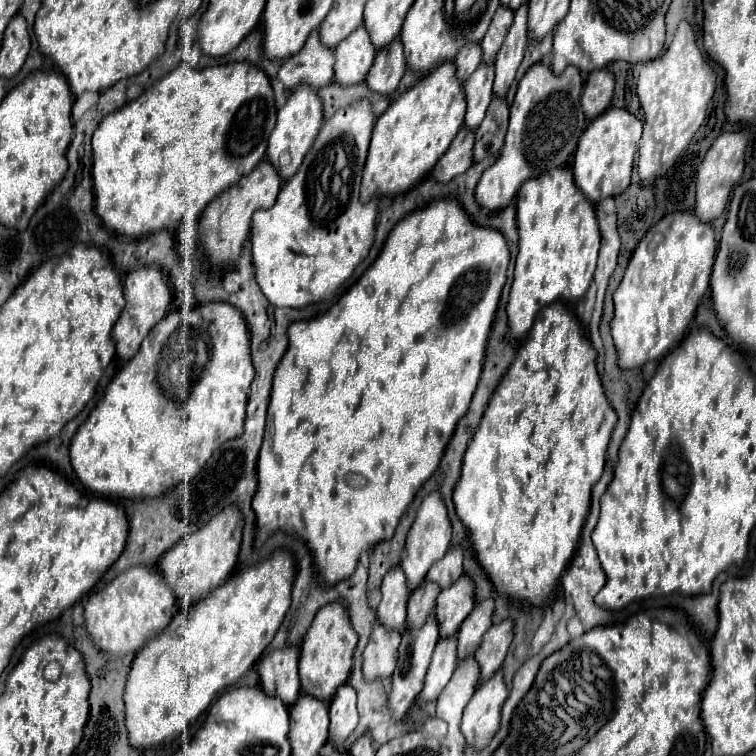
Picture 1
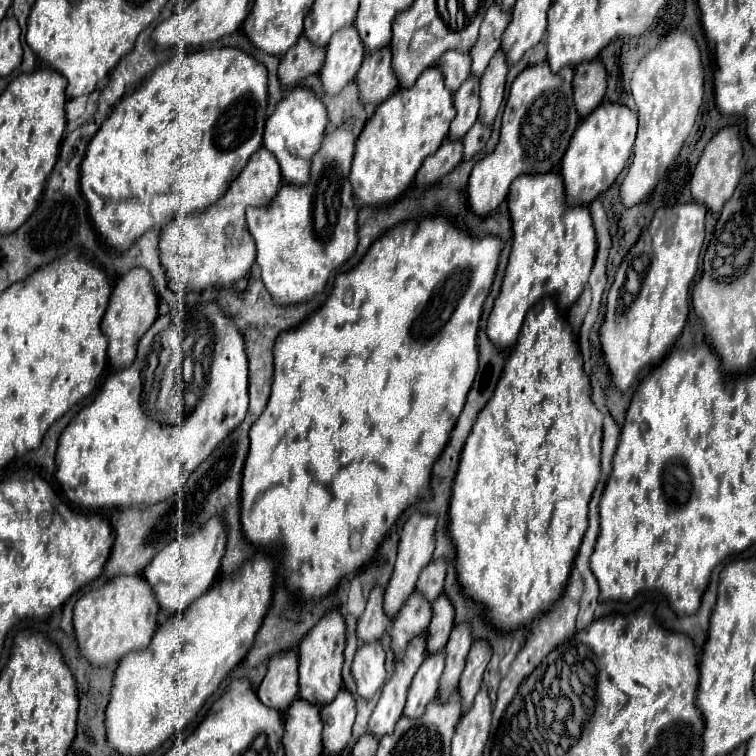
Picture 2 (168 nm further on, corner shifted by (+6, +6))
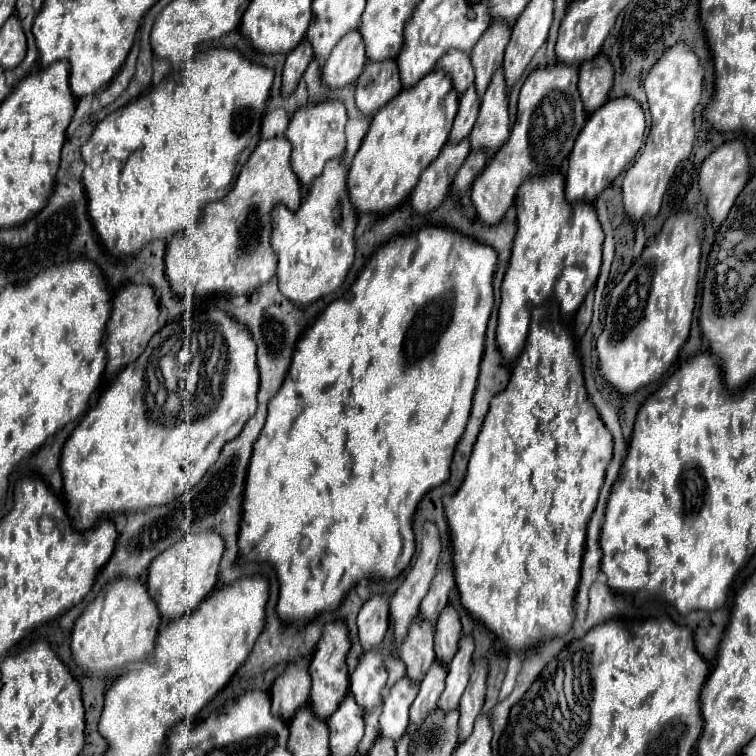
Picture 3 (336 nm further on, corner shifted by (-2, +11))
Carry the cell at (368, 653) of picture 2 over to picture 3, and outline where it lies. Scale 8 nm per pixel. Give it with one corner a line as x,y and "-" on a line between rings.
370,649
360,657
356,671
350,675
350,691
356,703
368,713
382,703
382,691
388,681
388,669
380,649

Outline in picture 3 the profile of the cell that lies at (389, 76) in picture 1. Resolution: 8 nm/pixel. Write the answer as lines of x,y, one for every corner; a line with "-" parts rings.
394,59
366,63
356,85
356,107
372,117
382,105
396,97
402,89
398,67

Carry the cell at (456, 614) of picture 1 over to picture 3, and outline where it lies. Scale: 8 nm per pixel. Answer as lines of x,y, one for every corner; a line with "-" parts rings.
444,607
436,621
436,639
434,639
434,651
436,659
448,665
452,657
456,655
460,639
460,617
454,607

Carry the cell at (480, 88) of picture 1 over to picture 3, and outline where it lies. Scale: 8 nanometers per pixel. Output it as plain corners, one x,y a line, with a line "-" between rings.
474,85
460,97
460,109
458,109
458,115
454,119
454,127
450,131
450,143
458,143
462,139
466,139
472,131
472,127
476,125
476,119
478,119
478,113
480,113
480,97
476,95
476,89

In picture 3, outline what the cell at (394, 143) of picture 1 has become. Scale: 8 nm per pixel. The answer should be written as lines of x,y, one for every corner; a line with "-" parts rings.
432,71
412,89
400,91
380,109
350,165
348,193
358,213
390,211
406,201
416,187
422,171
436,159
446,145
452,121
458,113
458,93
444,71

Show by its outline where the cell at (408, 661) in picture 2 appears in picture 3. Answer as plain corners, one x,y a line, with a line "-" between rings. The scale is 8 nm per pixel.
400,679
394,683
384,697
380,713
380,735
396,741
408,729
408,709
418,693
418,685
410,679

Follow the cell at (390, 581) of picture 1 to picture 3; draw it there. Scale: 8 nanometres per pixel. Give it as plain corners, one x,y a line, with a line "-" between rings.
372,595
370,601
358,613
358,637
364,651
372,647
380,647
382,639
388,631
388,611
390,597
388,595

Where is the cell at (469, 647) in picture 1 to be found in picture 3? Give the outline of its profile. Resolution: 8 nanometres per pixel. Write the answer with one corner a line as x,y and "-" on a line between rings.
462,635
458,643
458,653
448,663
448,677
446,677
446,689
440,695
438,707
448,713
452,709
458,709
460,697
468,685
470,669
472,669
472,653
474,653
474,639
472,635

